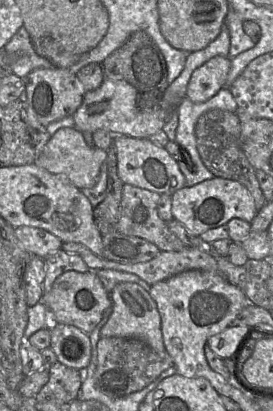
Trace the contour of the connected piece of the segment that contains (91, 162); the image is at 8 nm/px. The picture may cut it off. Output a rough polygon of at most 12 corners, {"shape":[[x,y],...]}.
{"shape":[[75,127],[52,135],[35,163],[80,190],[108,152]]}

